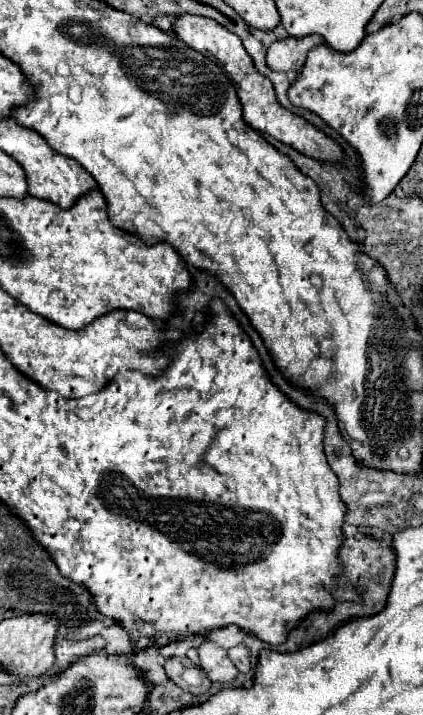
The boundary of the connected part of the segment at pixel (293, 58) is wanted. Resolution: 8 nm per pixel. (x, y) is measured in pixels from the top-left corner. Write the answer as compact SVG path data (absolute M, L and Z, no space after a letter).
M287 36L285 40L275 40L267 50L267 66L279 72L301 70L307 52L317 44L323 44L321 36L303 36L303 38Z

